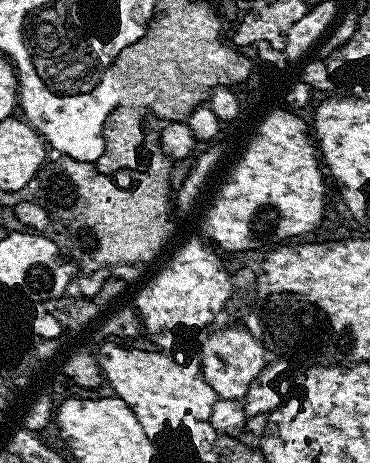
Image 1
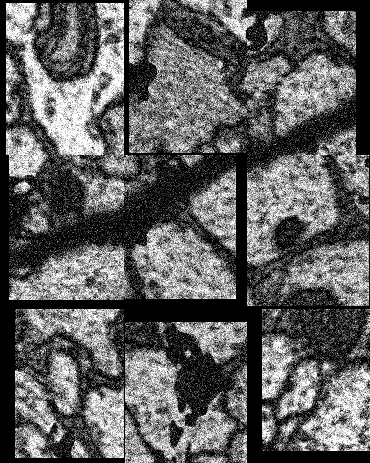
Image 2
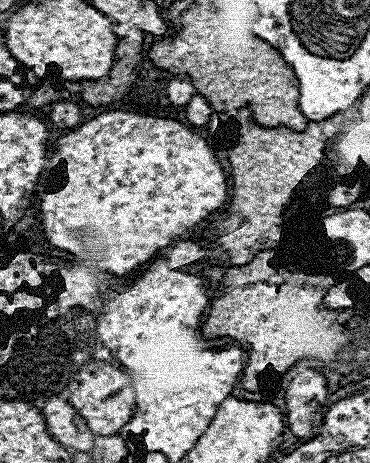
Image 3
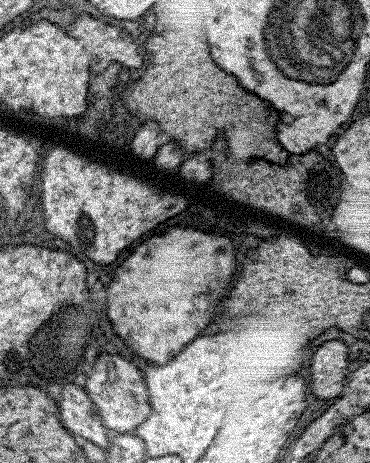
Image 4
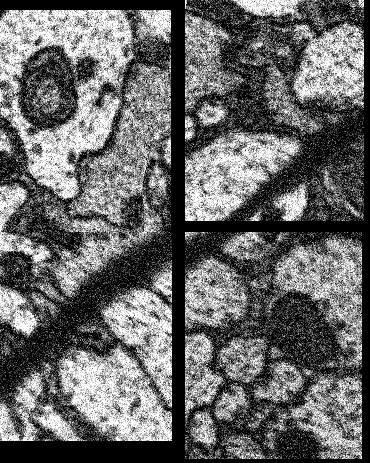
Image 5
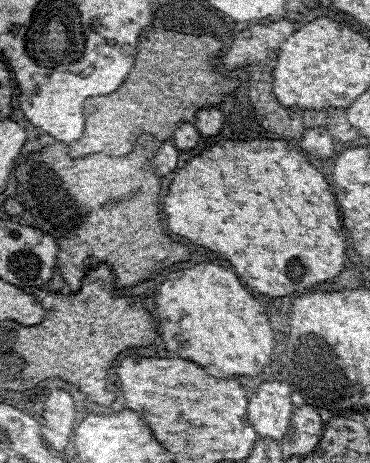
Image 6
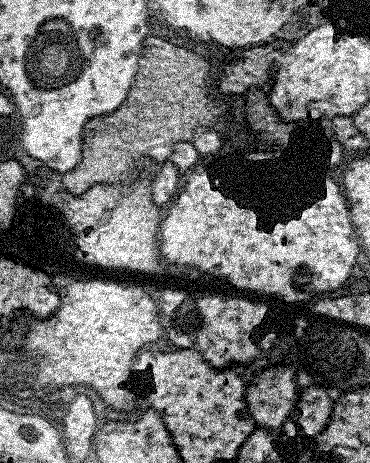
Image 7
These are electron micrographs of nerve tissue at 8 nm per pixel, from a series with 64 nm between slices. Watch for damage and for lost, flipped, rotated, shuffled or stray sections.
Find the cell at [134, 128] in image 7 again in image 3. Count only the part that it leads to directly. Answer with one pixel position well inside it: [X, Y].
[233, 71]

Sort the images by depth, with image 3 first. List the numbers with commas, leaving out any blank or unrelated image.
3, 1, 4, 2, 6, 5, 7

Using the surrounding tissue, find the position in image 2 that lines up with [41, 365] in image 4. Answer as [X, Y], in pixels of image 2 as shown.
[345, 335]

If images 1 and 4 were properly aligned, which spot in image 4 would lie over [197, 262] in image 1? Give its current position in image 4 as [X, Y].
[137, 269]

